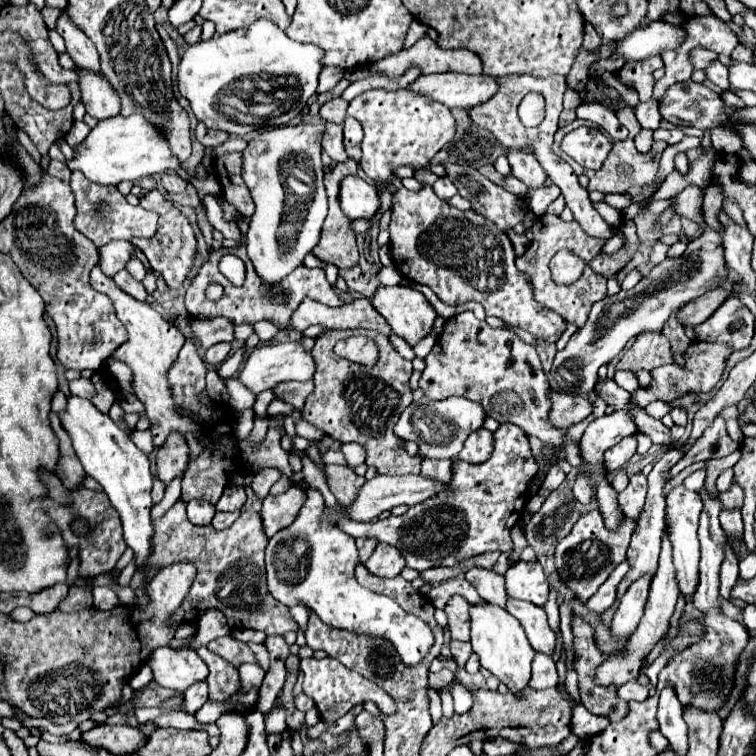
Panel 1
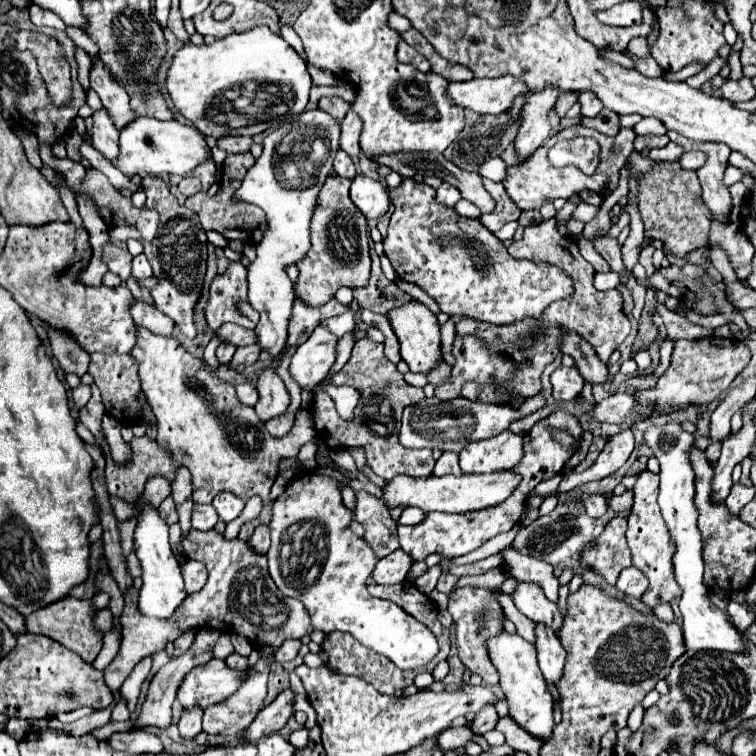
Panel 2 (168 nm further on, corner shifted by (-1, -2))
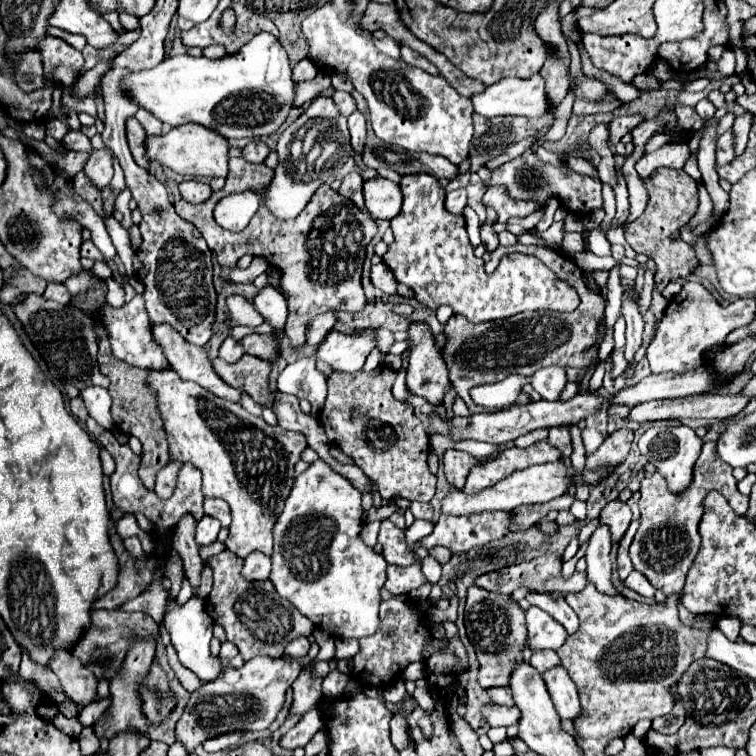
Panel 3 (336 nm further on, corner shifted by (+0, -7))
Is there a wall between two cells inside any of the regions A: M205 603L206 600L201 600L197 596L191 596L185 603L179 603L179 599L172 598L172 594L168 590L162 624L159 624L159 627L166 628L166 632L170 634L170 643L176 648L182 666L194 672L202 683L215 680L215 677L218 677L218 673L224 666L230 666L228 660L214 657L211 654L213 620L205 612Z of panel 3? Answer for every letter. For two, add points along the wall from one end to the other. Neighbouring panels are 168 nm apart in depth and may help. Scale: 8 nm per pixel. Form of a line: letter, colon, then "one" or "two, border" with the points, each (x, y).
A: one

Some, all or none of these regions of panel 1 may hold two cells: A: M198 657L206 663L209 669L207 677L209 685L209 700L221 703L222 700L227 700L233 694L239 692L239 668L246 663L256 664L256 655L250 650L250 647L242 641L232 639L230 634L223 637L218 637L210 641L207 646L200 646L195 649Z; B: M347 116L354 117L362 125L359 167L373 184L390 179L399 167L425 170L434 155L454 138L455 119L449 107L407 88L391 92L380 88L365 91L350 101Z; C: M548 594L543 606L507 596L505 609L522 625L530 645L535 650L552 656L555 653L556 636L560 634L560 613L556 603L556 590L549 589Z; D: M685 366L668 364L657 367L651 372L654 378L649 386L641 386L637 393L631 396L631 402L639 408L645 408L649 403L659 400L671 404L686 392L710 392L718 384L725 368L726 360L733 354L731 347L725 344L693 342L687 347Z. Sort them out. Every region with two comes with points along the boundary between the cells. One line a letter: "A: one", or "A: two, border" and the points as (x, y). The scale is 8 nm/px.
A: two, border (206, 646), (222, 657), (238, 670)
B: one
C: two, border (543, 606), (547, 624), (556, 635)
D: one

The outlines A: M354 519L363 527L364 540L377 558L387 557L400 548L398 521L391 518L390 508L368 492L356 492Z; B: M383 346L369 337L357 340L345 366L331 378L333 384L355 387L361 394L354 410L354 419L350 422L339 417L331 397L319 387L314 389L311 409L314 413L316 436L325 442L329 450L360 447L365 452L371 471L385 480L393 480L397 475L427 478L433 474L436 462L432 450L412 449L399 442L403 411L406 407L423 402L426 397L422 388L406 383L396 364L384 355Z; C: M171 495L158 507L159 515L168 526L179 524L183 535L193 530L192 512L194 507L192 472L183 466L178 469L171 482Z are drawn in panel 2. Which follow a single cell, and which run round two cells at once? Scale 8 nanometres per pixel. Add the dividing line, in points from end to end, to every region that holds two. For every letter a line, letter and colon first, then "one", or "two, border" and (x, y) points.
A: one
B: one
C: two, border (170, 497), (175, 505), (178, 523)

